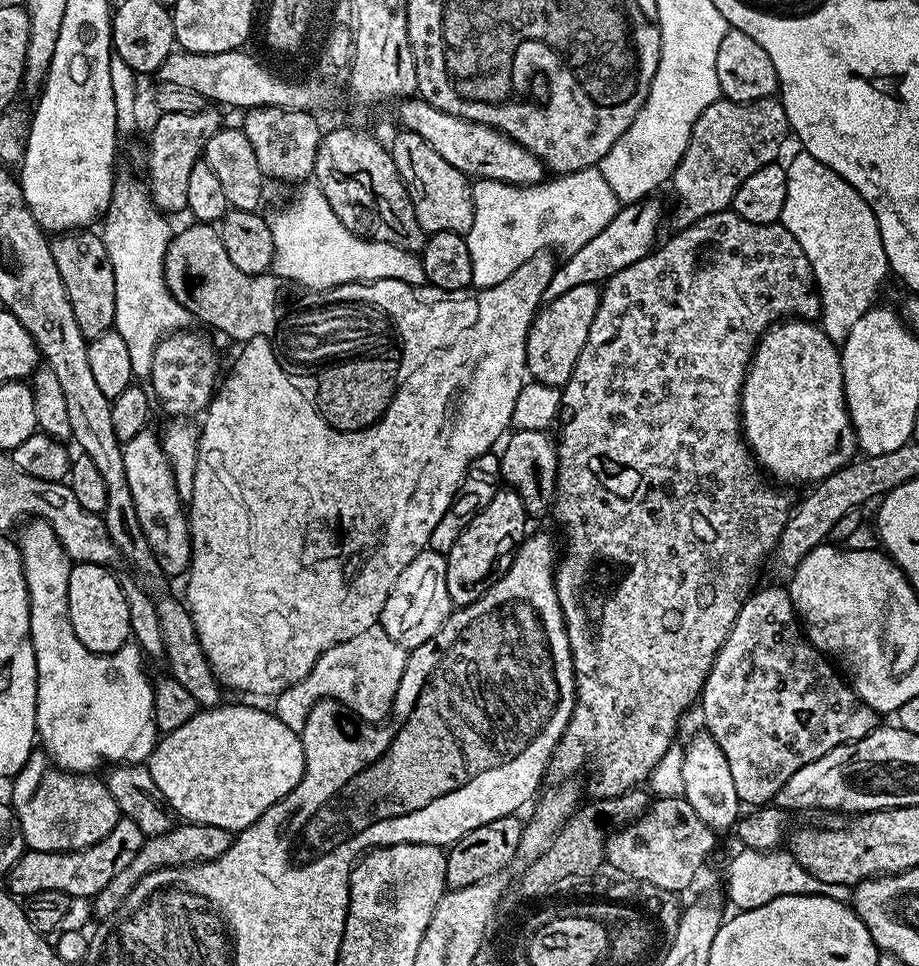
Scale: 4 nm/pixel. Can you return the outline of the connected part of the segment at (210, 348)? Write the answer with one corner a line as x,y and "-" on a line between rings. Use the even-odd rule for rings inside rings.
192,331
172,332
160,341
154,352
150,377
153,388
151,391
154,396
156,391
161,406
172,418
196,418
207,412
208,403
216,394
218,377
221,375
215,346
202,333

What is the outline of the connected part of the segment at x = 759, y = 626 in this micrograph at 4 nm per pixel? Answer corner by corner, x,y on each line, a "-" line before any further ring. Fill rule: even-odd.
780,586
780,588
764,588
761,592
753,591
748,599
740,605
738,618
734,622
734,626
730,630
726,642
720,648
719,654
716,655
716,661
712,664
710,674
704,683
704,691
702,693
703,704
704,724
708,727
705,728
707,735
712,736
714,742
718,742
722,754
726,754
726,762
730,762
730,775
734,778
734,790
738,790
738,798
741,805
744,806
764,806
769,802
775,801
778,790
782,790
782,786
786,786
788,779
797,770
802,770
802,766
806,766
810,762
822,758
822,754
834,750
838,746
849,744
852,740
861,740
861,738
873,732
878,726
878,713
870,706
866,706
866,702
862,702
857,698
852,685
837,671
833,661
825,656
823,652
819,652
808,641
792,605
792,600
788,596
788,589
784,586

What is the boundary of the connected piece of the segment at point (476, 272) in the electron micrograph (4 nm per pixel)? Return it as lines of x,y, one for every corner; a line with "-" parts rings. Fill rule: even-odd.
599,167
583,168
577,172
565,172
555,178
545,179
539,184
507,184
497,180
477,179
472,184
474,202
474,226
466,233
472,267
472,288
493,288
498,282
506,282
522,262
534,258
536,252
547,252
561,248
564,254
582,250
594,234
606,230
622,205
610,190
610,182
602,178

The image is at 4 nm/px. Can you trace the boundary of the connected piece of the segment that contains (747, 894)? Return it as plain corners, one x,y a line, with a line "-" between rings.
743,847
739,851
737,855
733,855
724,872
728,878
728,896
737,911
757,909
758,906
782,896
822,896
844,903
851,901
852,890
849,885
819,881
798,865
792,853
787,850
760,852
754,848

